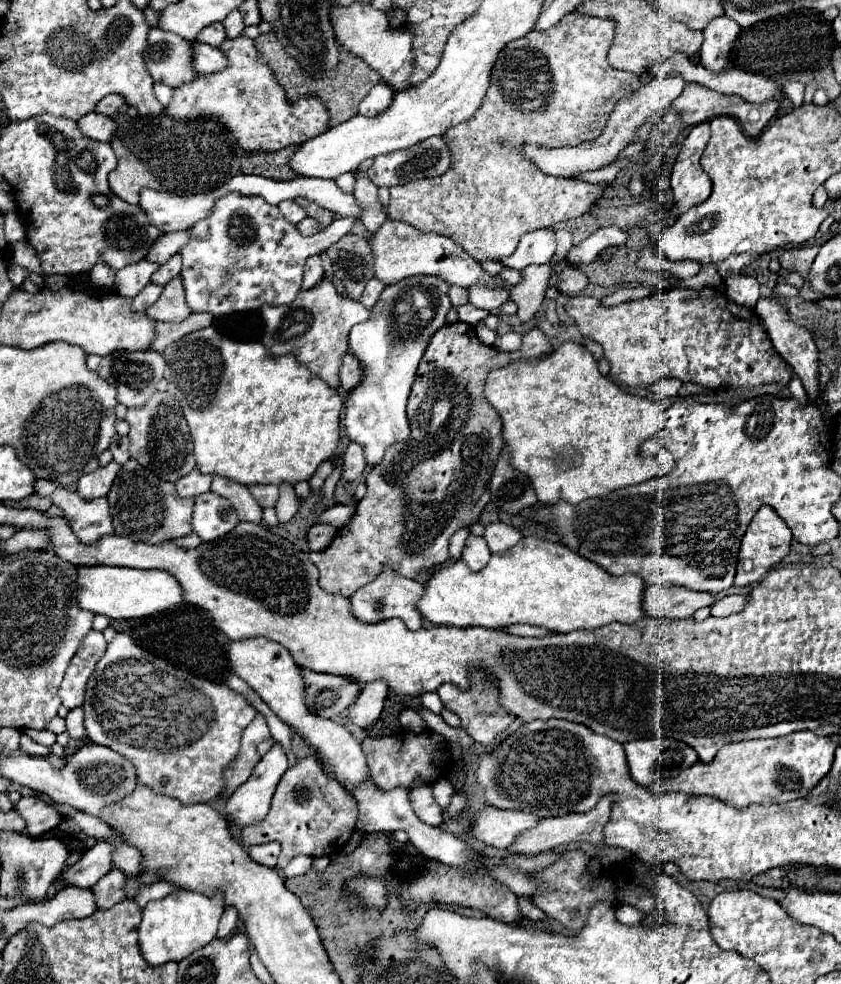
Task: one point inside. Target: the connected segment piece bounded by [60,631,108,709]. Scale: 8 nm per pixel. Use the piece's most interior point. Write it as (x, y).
(93, 647)

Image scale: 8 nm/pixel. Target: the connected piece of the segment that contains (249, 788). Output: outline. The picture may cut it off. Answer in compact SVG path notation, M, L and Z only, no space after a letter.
M276 743L256 765L256 769L252 771L250 779L240 785L232 797L226 801L226 813L228 813L228 819L230 819L230 825L236 825L238 829L244 829L248 825L254 825L254 823L260 823L268 809L270 809L270 801L272 801L272 795L274 795L274 789L280 781L280 777L284 775L284 771L288 769L288 759L286 759L286 753L284 749Z

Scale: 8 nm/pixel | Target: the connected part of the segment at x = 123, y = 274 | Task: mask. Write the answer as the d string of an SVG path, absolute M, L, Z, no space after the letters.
M140 261L136 265L128 265L120 271L116 271L114 289L122 297L134 297L146 287L146 283L150 283L150 277L156 269L158 269L158 265L152 261Z

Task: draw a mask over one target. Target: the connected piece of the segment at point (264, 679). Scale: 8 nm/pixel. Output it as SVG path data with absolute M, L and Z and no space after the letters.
M252 637L252 639L238 639L230 641L226 647L226 659L232 667L232 671L244 679L250 689L254 689L262 701L290 727L294 727L302 739L324 757L324 761L334 769L338 783L350 791L354 785L366 781L370 777L370 769L366 763L366 757L362 753L360 743L346 731L346 727L312 715L304 707L304 679L300 675L300 667L294 663L288 649L278 645L276 641L270 641L266 637Z

